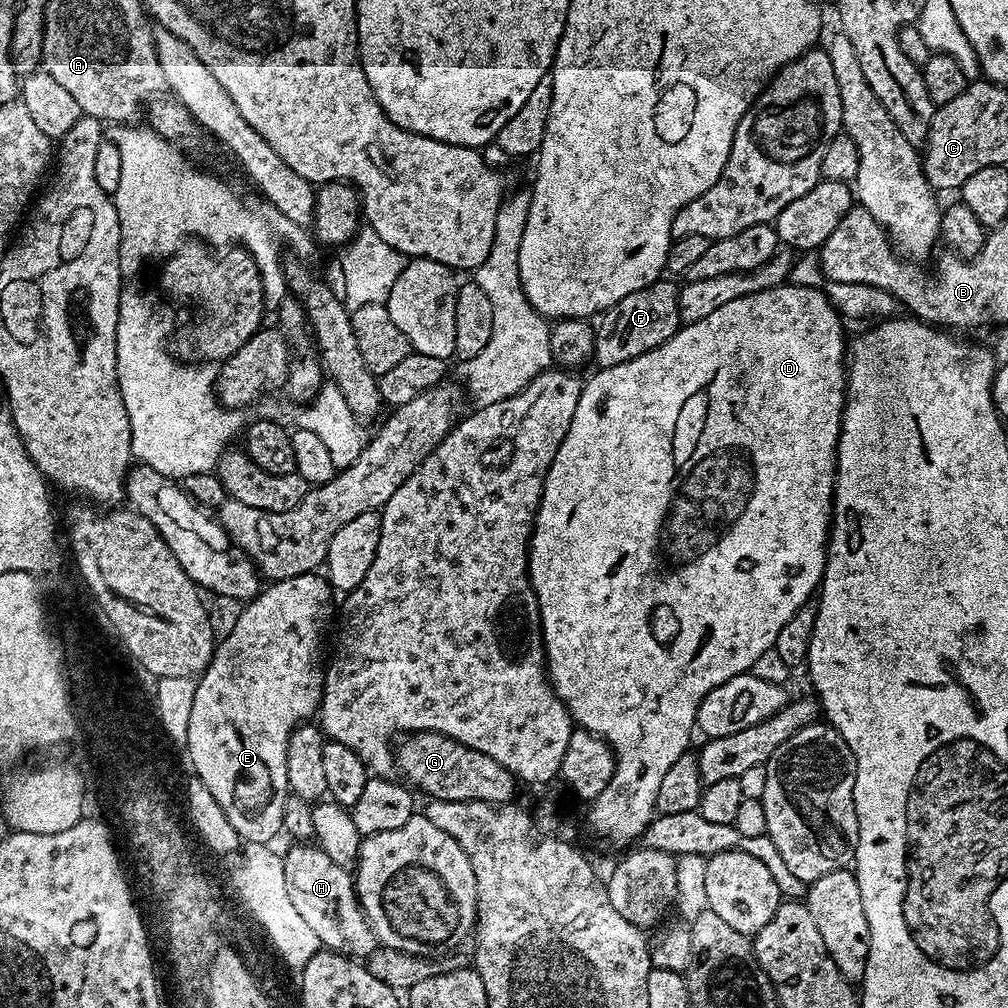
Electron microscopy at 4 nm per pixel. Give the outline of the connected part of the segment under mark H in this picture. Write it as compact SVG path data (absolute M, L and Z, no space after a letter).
M310 844L291 846L284 854L284 866L294 908L316 933L316 938L327 951L353 957L354 944L374 941L377 931L369 925L363 908L360 907L351 871L330 861L329 856L319 847Z

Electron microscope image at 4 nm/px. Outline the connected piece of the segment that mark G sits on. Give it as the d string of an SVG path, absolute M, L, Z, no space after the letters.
M418 732L407 737L404 745L397 747L394 760L400 768L421 788L429 792L428 796L435 800L457 800L458 802L483 802L508 806L516 796L518 781L516 775L506 766L494 762L486 754L468 748L441 732Z

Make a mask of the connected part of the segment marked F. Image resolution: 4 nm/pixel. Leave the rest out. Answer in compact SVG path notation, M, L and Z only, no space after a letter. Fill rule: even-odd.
M661 278L642 290L634 290L622 298L614 307L599 317L600 324L596 329L595 363L600 368L613 368L627 360L638 358L658 346L662 346L669 338L679 332L682 325L678 310L679 287L671 279Z

